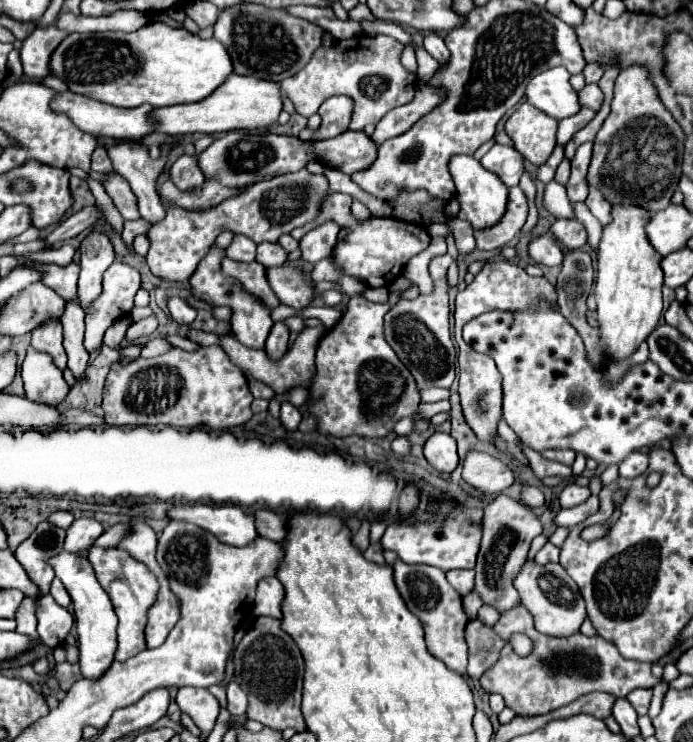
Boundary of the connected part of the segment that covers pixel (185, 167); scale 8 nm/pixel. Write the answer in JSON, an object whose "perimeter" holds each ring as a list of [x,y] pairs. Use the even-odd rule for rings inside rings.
{"perimeter":[[[180,156],[172,166],[170,166],[170,180],[176,184],[176,188],[188,192],[194,188],[200,188],[204,184],[204,174],[198,168],[196,156]]]}

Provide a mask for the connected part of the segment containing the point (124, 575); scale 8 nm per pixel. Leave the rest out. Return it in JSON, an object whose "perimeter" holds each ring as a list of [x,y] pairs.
{"perimeter":[[[92,548],[88,554],[88,560],[92,562],[92,568],[96,572],[96,578],[100,586],[106,590],[110,596],[116,616],[118,616],[118,650],[116,650],[116,660],[124,662],[138,652],[146,648],[144,644],[144,626],[146,626],[146,610],[152,606],[156,592],[158,592],[158,582],[154,574],[134,560],[128,552],[118,550],[118,548]]]}

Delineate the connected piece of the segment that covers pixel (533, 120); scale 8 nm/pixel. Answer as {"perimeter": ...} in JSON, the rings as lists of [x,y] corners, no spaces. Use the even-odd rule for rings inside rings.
{"perimeter":[[[524,102],[506,120],[506,134],[514,140],[516,150],[534,166],[542,166],[556,146],[558,122],[542,110]]]}

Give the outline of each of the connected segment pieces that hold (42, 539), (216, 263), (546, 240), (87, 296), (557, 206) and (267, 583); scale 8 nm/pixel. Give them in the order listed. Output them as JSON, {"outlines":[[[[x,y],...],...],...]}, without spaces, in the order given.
{"outlines":[[[[44,520],[36,526],[32,536],[28,536],[28,540],[24,540],[24,544],[20,544],[20,548],[16,548],[14,552],[18,562],[28,572],[30,580],[40,588],[40,594],[48,594],[50,582],[54,580],[54,572],[48,560],[62,552],[64,536],[66,530],[56,528],[54,524],[48,524],[48,520]]],[[[216,246],[210,248],[210,252],[204,256],[204,260],[198,264],[196,272],[192,274],[192,280],[190,280],[192,292],[194,292],[196,298],[206,300],[212,306],[230,306],[232,308],[230,324],[232,324],[232,332],[234,332],[236,340],[242,342],[248,348],[264,348],[268,332],[274,324],[272,318],[270,318],[270,312],[266,308],[262,308],[260,300],[256,300],[248,292],[244,292],[244,288],[238,280],[222,276],[222,272],[220,272],[220,262],[222,260],[224,260],[224,250],[216,248]]],[[[544,234],[544,236],[538,236],[538,238],[532,238],[530,246],[528,246],[528,254],[534,258],[536,264],[542,264],[542,266],[560,266],[562,264],[562,252],[560,248],[552,242],[550,234]]],[[[92,230],[80,244],[80,280],[78,280],[78,296],[82,308],[102,292],[102,274],[114,262],[116,252],[106,232]]],[[[548,182],[546,190],[544,190],[544,204],[548,208],[548,212],[556,218],[574,218],[572,214],[572,204],[566,196],[566,188],[558,182]]],[[[262,578],[258,582],[256,600],[254,600],[254,616],[272,616],[282,618],[282,600],[284,586],[278,578]]]]}

